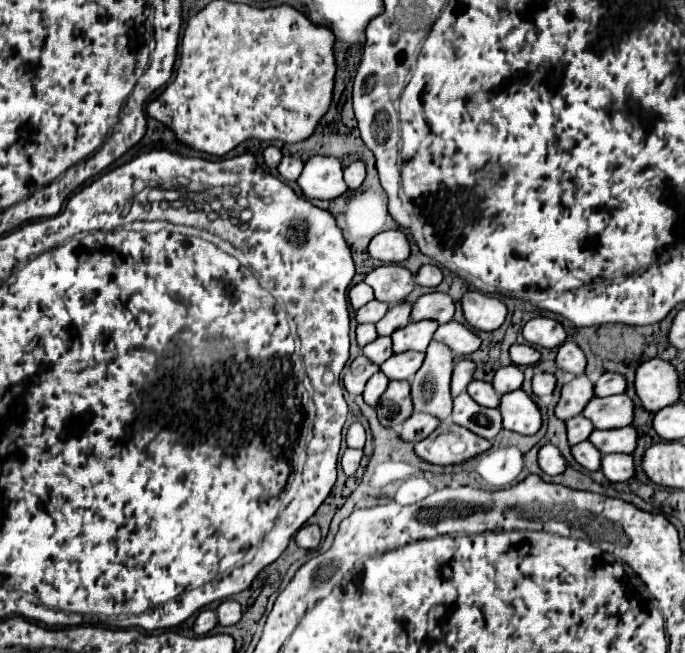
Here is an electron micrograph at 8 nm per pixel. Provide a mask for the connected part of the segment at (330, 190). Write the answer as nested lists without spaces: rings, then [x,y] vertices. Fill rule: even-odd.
[[[332,156],[308,158],[296,182],[306,198],[334,200],[346,192],[346,184],[342,178],[342,164]]]

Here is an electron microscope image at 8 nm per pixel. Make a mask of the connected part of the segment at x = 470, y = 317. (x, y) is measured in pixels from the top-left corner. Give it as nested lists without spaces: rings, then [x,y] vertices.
[[[470,290],[464,294],[462,310],[464,310],[468,324],[484,332],[492,332],[500,328],[508,314],[508,308],[500,298],[494,298],[476,290]]]

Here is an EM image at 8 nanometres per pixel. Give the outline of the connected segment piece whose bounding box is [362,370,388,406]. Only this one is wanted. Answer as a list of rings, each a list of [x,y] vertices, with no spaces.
[[[376,372],[376,376],[372,376],[370,380],[368,380],[368,384],[366,384],[366,390],[364,390],[364,400],[370,404],[370,406],[376,406],[378,404],[378,400],[380,400],[380,396],[384,394],[384,390],[386,390],[386,386],[388,386],[388,378],[384,376],[384,372]]]

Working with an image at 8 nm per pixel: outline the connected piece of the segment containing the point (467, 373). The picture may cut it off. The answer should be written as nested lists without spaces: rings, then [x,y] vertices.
[[[458,360],[454,366],[454,374],[452,374],[452,396],[458,396],[460,392],[466,390],[466,386],[472,382],[476,364],[472,360]]]

